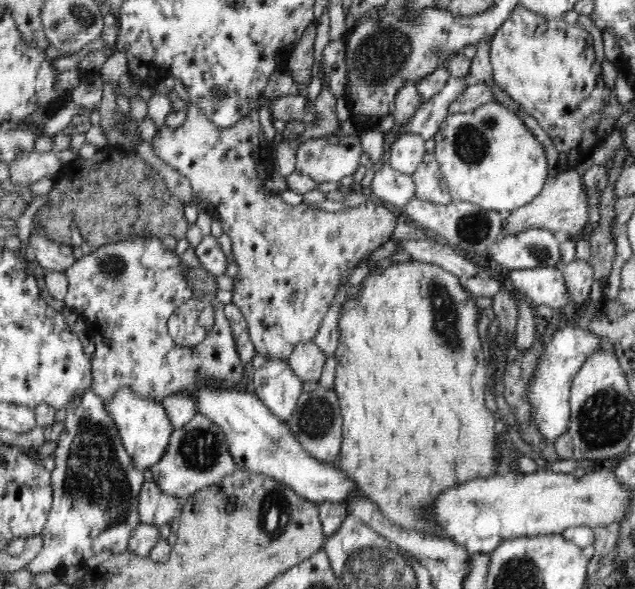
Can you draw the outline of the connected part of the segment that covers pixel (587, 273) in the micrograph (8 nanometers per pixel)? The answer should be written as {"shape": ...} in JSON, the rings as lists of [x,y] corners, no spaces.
{"shape":[[[575,258],[570,263],[560,264],[558,269],[563,273],[570,304],[587,304],[594,282],[594,270],[589,262]]]}

